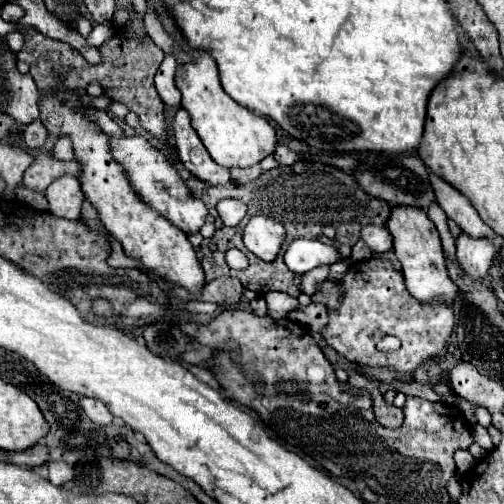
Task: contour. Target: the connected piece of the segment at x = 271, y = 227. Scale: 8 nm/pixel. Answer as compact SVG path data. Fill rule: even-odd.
M254 216L244 228L244 246L266 262L272 262L278 256L284 238L284 226L266 216Z

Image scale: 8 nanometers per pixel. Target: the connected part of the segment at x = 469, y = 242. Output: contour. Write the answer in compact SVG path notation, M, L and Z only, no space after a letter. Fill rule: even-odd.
M464 232L456 238L456 254L460 266L464 268L464 272L468 272L468 276L484 284L490 282L488 270L492 266L494 252L494 244L488 238L472 238Z

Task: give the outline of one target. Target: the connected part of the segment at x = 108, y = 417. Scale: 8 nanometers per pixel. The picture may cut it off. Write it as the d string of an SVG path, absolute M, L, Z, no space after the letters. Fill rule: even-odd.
M82 398L80 404L82 404L86 416L88 416L94 424L100 424L100 426L112 424L112 414L110 414L110 410L108 410L102 402L98 402L98 400L94 400L94 398Z

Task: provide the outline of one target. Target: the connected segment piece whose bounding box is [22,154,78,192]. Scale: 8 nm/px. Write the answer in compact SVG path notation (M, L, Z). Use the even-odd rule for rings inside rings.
M38 154L32 168L28 168L28 172L24 174L22 184L32 188L32 190L44 192L48 188L48 184L52 180L56 180L58 176L62 176L62 174L72 174L72 176L78 178L78 162L76 160L60 162L54 156Z

